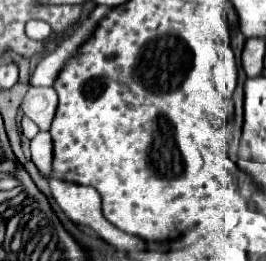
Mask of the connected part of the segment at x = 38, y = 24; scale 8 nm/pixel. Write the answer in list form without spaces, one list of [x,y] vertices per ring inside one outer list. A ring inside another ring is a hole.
[[[29,20],[25,26],[25,32],[33,40],[45,40],[51,34],[51,26],[47,22],[41,22],[41,20]]]

